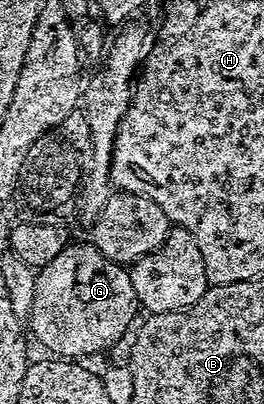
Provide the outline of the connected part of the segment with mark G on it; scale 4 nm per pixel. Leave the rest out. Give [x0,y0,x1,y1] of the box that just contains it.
[28,242,140,358]

